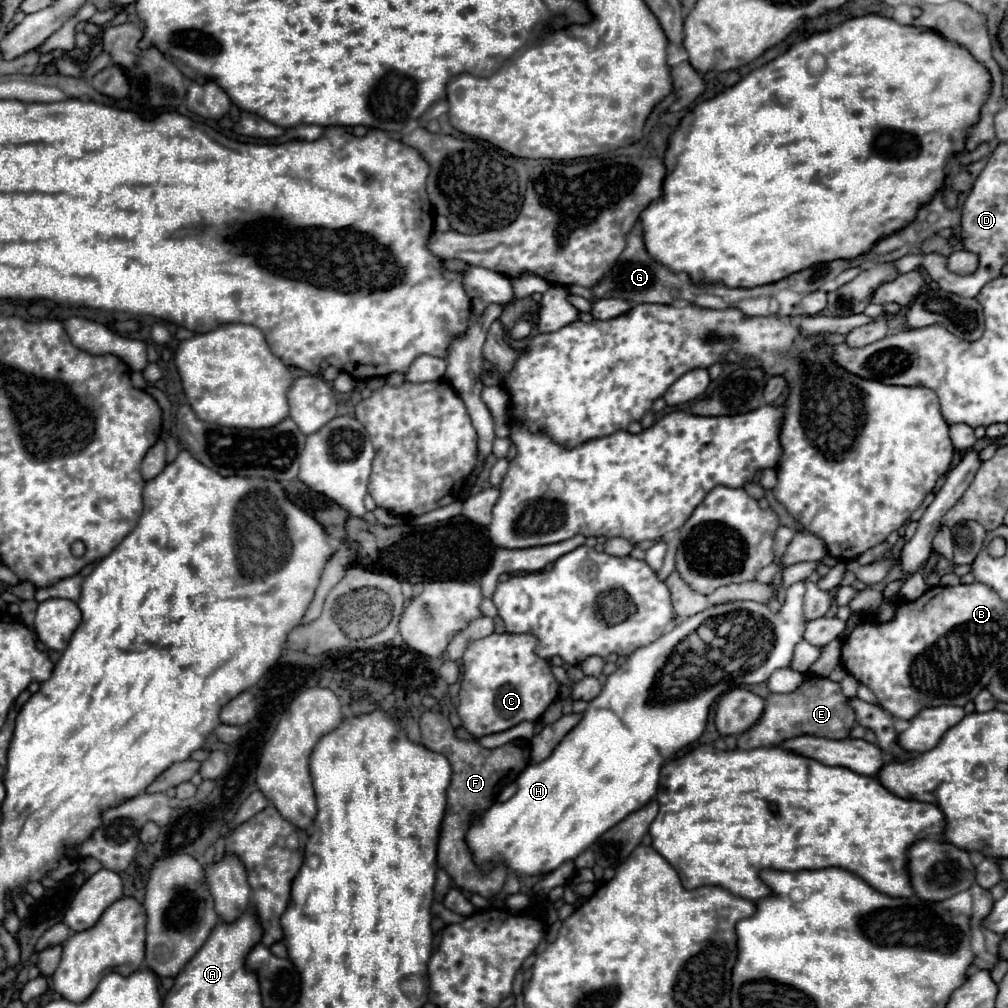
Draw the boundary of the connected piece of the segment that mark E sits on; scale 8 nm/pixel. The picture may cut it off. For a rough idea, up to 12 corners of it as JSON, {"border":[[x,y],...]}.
{"border":[[806,674],[770,694],[738,748],[802,734],[844,740],[856,714],[840,684]]}

